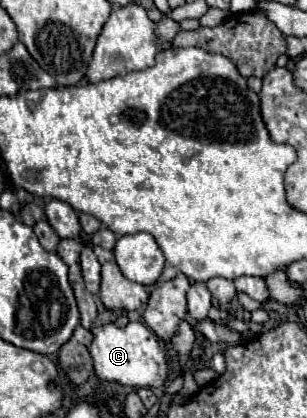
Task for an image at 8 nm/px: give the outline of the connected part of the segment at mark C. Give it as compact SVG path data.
M113 322L93 326L93 344L89 348L93 358L93 372L103 382L117 382L129 388L161 388L167 380L167 354L157 334L141 322L117 326Z

